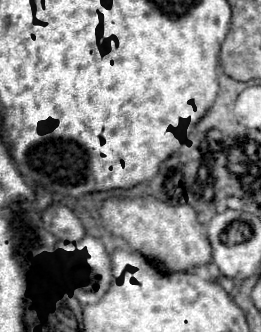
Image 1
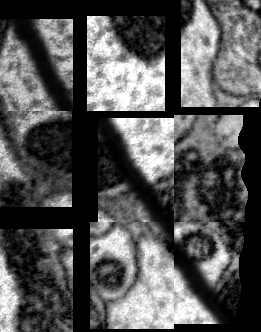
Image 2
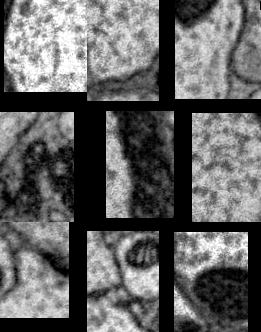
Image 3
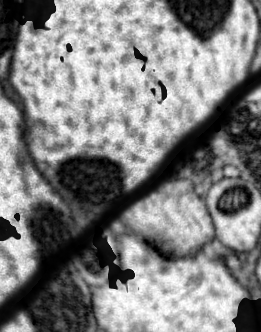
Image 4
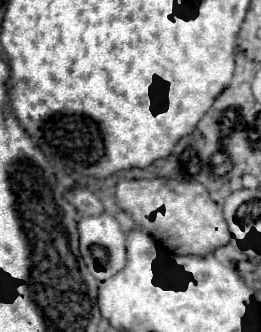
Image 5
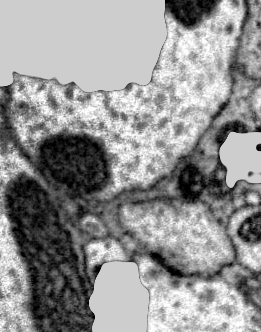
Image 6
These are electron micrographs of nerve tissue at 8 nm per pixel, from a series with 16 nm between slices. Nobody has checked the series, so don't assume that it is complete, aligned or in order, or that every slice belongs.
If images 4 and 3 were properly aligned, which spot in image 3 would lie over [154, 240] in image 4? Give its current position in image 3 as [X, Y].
[51, 255]

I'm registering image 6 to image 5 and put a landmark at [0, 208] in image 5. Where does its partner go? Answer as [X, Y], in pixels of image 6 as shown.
[3, 233]

